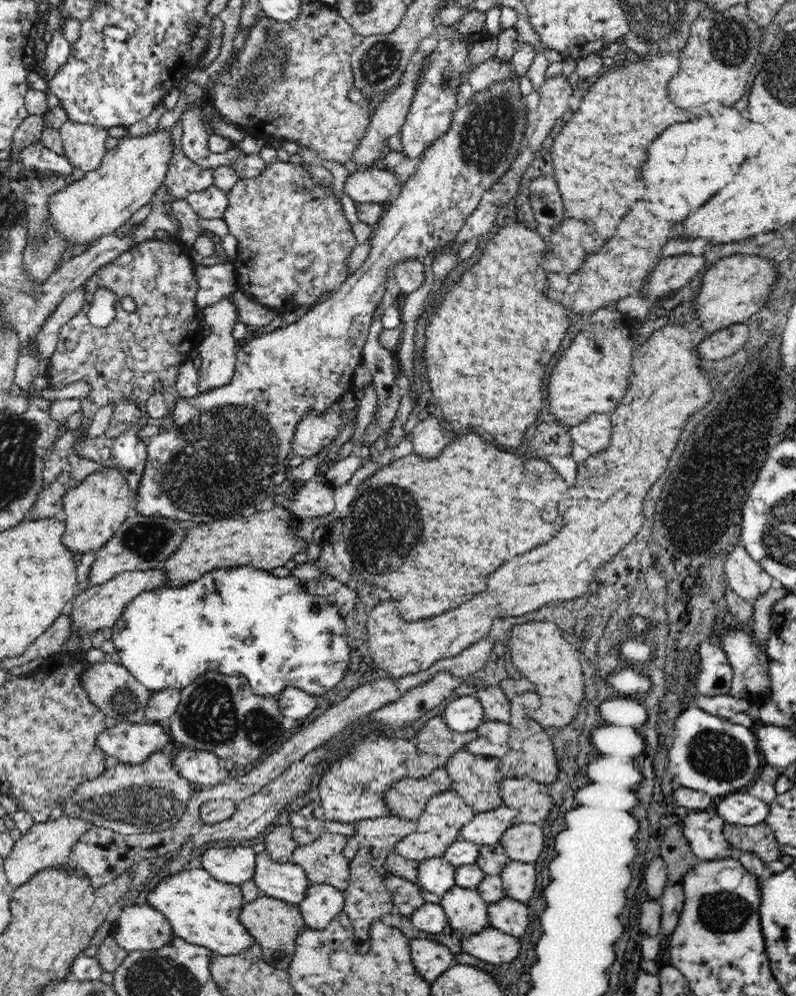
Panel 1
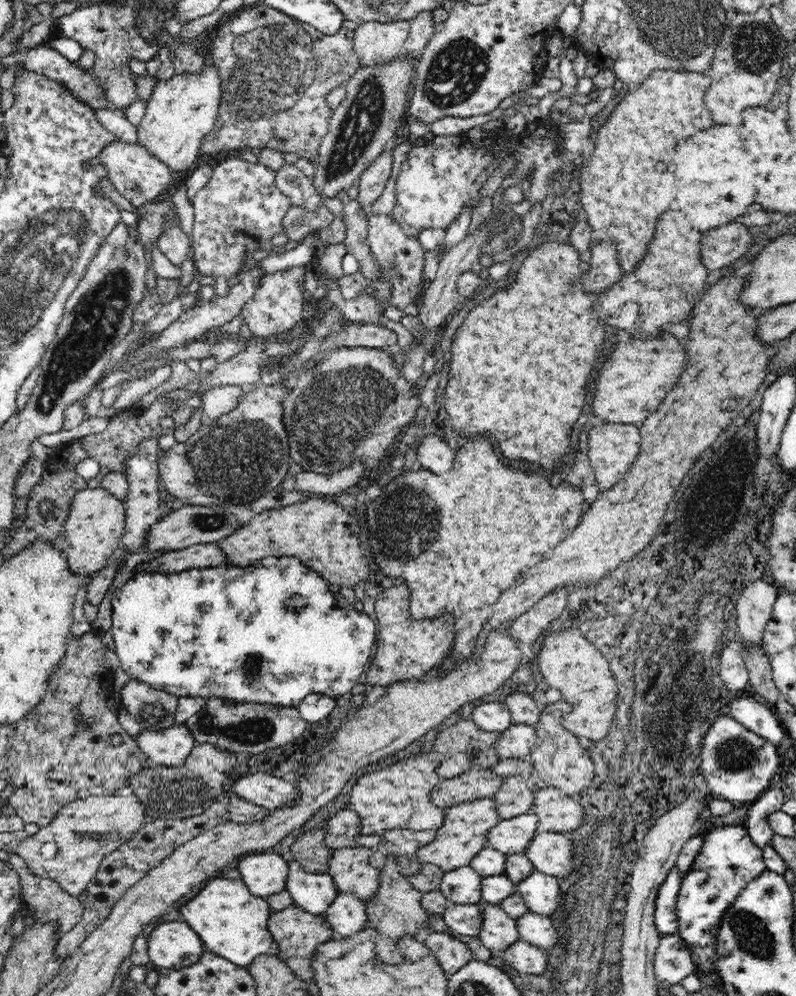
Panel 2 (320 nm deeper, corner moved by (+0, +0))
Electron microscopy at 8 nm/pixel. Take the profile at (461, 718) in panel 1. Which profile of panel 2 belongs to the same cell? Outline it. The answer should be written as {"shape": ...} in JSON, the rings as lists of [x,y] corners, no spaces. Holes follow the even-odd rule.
{"shape":[[[488,702],[476,707],[470,719],[484,731],[504,733],[514,722],[506,703]]]}

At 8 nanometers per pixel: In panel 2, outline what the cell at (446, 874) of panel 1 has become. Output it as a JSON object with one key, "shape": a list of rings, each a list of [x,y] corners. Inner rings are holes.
{"shape":[[[470,866],[445,872],[439,890],[451,904],[478,904],[482,877]]]}

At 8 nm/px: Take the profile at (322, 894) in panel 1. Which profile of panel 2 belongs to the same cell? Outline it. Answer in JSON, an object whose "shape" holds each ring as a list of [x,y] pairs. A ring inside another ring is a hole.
{"shape":[[[339,893],[324,912],[324,918],[330,923],[335,937],[352,936],[367,926],[366,903],[352,893]]]}

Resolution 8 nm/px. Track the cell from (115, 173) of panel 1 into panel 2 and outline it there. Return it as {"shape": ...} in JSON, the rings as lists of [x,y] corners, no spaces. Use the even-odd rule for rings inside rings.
{"shape":[[[210,54],[204,66],[193,73],[174,73],[166,81],[157,81],[147,102],[147,109],[137,127],[138,144],[158,157],[170,169],[187,174],[199,160],[200,146],[218,118],[220,106],[220,73]]]}

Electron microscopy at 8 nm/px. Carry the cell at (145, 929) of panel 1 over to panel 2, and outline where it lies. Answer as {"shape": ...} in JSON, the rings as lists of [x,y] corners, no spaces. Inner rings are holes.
{"shape":[[[184,920],[158,924],[146,939],[150,966],[154,968],[184,968],[200,960],[206,949],[202,939]]]}

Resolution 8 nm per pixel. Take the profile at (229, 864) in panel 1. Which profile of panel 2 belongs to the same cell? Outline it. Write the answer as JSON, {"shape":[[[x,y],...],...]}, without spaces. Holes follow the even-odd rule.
{"shape":[[[267,851],[245,855],[238,860],[237,868],[254,896],[266,898],[286,891],[288,862],[278,854]]]}

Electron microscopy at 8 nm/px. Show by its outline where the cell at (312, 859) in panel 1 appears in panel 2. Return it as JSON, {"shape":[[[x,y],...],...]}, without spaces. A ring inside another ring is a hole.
{"shape":[[[365,847],[336,850],[328,860],[328,874],[340,893],[352,893],[365,903],[380,888],[379,869],[370,864],[373,850]]]}

